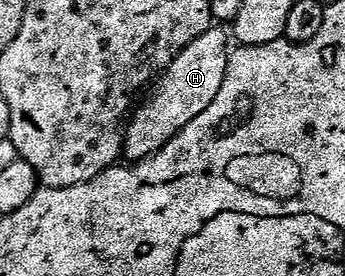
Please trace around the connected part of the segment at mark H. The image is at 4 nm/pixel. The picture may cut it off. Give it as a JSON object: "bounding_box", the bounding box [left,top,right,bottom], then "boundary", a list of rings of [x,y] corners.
{"bounding_box":[123,28,230,163],"boundary":[[[211,28],[164,69],[148,96],[136,106],[128,122],[123,150],[126,162],[136,163],[153,157],[172,137],[178,137],[187,123],[211,107],[215,95],[219,95],[219,87],[223,87],[223,79],[227,79],[230,45],[230,34],[224,28]]]}

